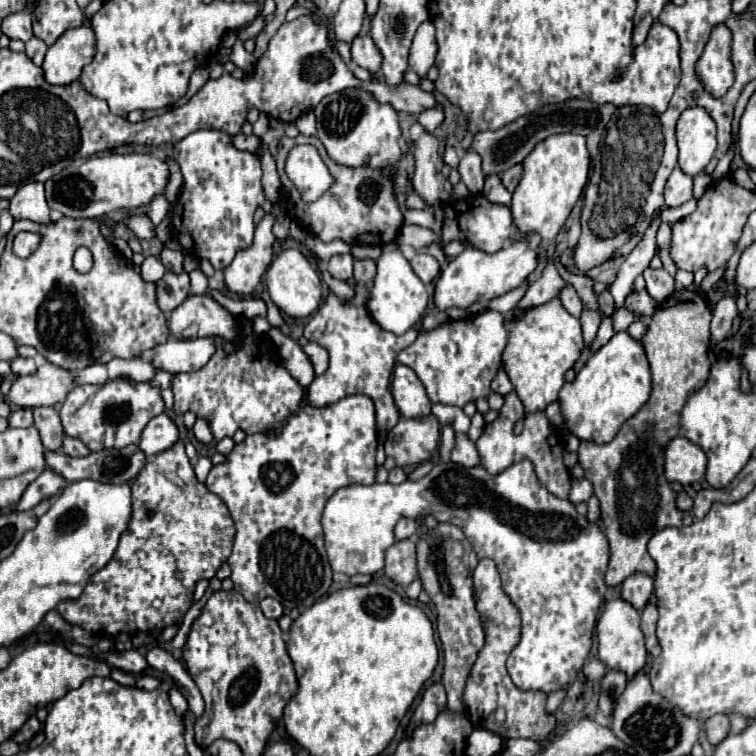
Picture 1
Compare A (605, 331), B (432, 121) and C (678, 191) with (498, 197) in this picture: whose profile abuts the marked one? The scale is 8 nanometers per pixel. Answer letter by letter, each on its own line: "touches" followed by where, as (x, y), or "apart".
A: apart
B: apart
C: apart

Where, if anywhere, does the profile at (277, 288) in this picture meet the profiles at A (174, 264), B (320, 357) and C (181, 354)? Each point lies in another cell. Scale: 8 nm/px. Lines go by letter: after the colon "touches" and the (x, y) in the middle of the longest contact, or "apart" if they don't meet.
A: apart
B: apart
C: apart

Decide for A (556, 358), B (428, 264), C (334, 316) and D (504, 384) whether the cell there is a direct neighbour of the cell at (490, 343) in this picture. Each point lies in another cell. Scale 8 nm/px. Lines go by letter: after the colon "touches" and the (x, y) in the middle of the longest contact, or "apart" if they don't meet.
A: touches (507, 340)
B: apart
C: touches (403, 349)
D: touches (493, 377)

